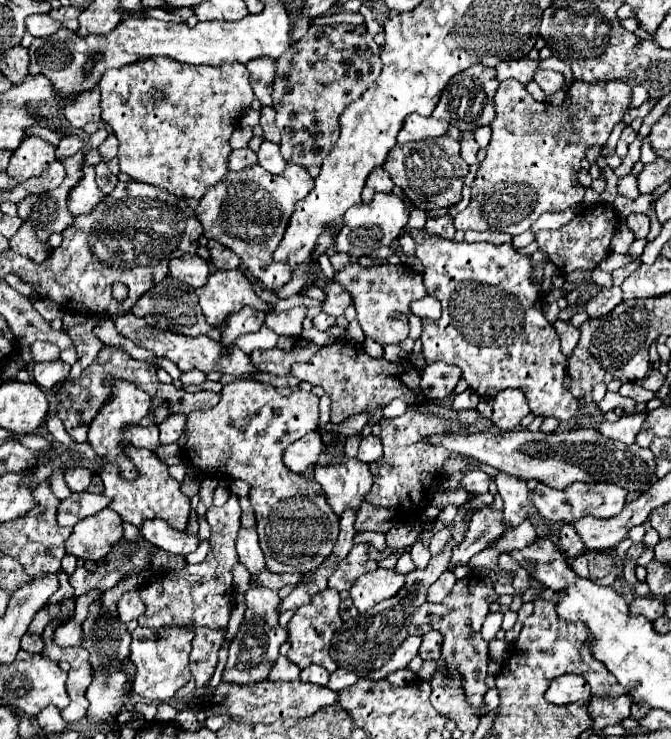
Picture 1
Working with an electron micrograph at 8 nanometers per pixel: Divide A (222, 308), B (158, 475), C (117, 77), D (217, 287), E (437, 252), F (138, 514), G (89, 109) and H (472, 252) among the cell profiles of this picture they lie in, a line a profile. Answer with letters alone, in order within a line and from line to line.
A D
B F
C
E H
G

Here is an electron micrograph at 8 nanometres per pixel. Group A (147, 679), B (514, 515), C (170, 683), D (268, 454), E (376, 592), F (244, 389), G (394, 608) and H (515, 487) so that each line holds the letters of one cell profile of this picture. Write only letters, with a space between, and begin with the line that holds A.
A C
B H
D F
E
G

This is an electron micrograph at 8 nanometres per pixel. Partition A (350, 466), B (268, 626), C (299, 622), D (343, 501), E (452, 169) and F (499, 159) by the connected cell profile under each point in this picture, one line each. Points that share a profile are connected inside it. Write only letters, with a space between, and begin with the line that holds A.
A D
B
C
E
F

